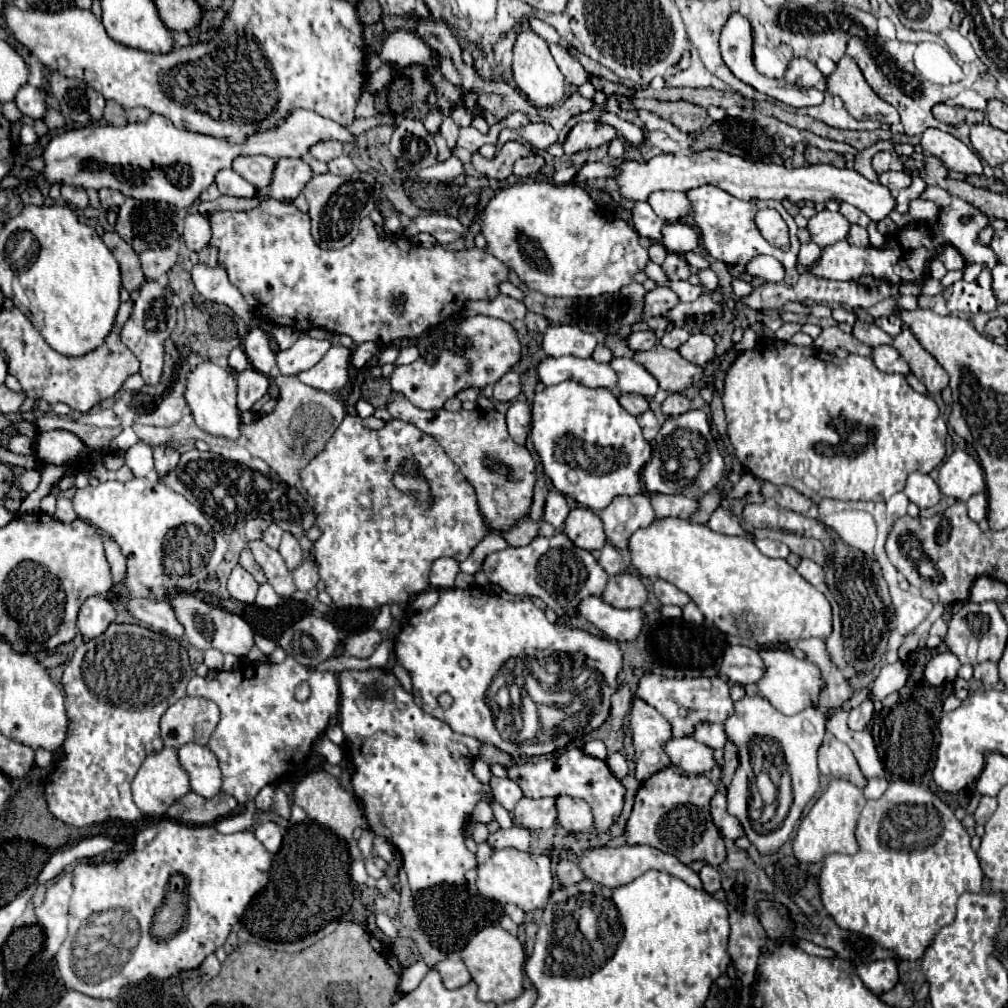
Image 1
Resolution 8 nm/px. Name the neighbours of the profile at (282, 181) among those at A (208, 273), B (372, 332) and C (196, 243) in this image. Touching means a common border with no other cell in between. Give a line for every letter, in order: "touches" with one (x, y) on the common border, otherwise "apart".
A: apart
B: touches (277, 200)
C: apart

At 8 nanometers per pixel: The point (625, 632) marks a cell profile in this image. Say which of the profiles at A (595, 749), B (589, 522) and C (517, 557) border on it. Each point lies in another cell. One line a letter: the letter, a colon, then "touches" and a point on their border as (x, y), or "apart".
A: apart
B: apart
C: touches (585, 597)

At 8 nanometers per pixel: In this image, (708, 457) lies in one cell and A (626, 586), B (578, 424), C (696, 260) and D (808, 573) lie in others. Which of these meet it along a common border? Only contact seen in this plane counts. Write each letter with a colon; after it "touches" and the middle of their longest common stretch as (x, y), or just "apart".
A: apart
B: touches (644, 467)
C: apart
D: apart

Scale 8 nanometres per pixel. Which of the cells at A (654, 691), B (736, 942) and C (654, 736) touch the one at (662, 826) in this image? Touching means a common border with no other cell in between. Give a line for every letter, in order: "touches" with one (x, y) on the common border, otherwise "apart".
A: apart
B: apart
C: touches (655, 772)

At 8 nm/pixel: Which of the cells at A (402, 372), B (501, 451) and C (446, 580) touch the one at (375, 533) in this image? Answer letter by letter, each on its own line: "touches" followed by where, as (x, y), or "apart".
A: apart
B: touches (453, 462)
C: touches (436, 560)

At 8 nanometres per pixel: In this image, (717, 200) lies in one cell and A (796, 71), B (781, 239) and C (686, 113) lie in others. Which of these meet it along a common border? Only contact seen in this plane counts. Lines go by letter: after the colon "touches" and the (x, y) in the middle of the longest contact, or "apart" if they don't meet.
A: apart
B: touches (780, 219)
C: apart

